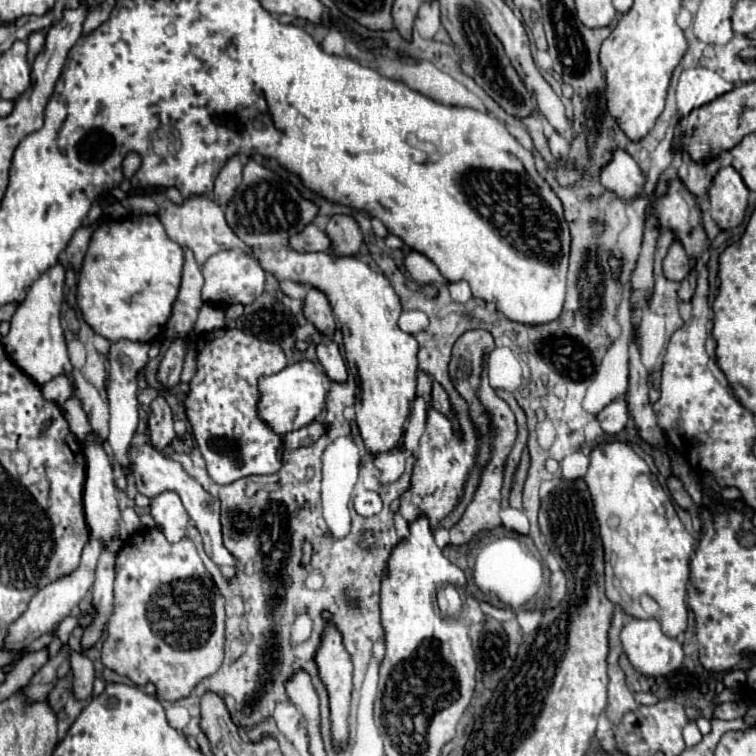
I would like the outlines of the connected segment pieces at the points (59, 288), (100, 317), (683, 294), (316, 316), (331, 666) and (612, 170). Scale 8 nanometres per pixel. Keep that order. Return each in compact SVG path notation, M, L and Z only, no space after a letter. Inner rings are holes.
M55 265L47 273L43 273L29 289L25 301L17 307L13 319L10 321L9 335L3 337L1 342L9 359L27 373L37 385L45 385L47 381L65 375L73 385L73 365L67 355L65 337L61 329L61 305L63 305L63 279L65 269L63 265Z
M155 215L103 221L89 243L79 271L77 305L89 327L109 341L155 341L179 293L183 249L171 241Z
M687 277L685 281L681 281L681 289L679 289L679 299L687 303L687 301L691 301L693 293L695 293L695 277L693 277L693 279L691 279L691 277Z
M309 289L309 295L305 299L305 317L307 321L311 321L323 335L327 337L333 337L335 329L337 329L337 323L335 323L335 315L333 315L333 309L327 301L327 297L317 291L317 289Z
M327 627L317 651L317 667L329 691L331 735L333 741L345 745L349 739L349 697L351 697L351 659L341 645L341 635L335 627Z
M615 149L611 161L607 161L599 173L601 185L615 193L619 199L633 199L645 193L647 177L643 175L637 161L625 151Z

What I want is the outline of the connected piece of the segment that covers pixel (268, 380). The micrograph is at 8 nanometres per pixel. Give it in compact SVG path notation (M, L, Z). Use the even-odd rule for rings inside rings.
M307 359L297 361L277 375L261 377L261 401L259 401L261 419L269 421L269 425L273 425L273 429L277 429L277 433L281 435L311 425L321 413L325 413L327 391L329 391L327 375Z

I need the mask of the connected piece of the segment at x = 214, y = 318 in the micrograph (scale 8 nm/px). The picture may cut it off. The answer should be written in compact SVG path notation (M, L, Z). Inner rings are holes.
M205 303L199 311L197 319L197 333L203 331L213 331L213 329L223 329L225 327L225 311L221 307L213 307Z

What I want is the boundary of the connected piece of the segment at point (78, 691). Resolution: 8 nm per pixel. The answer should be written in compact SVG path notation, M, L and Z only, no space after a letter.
M71 651L71 669L73 669L73 693L75 699L83 701L93 693L93 681L95 681L95 669L87 655Z

